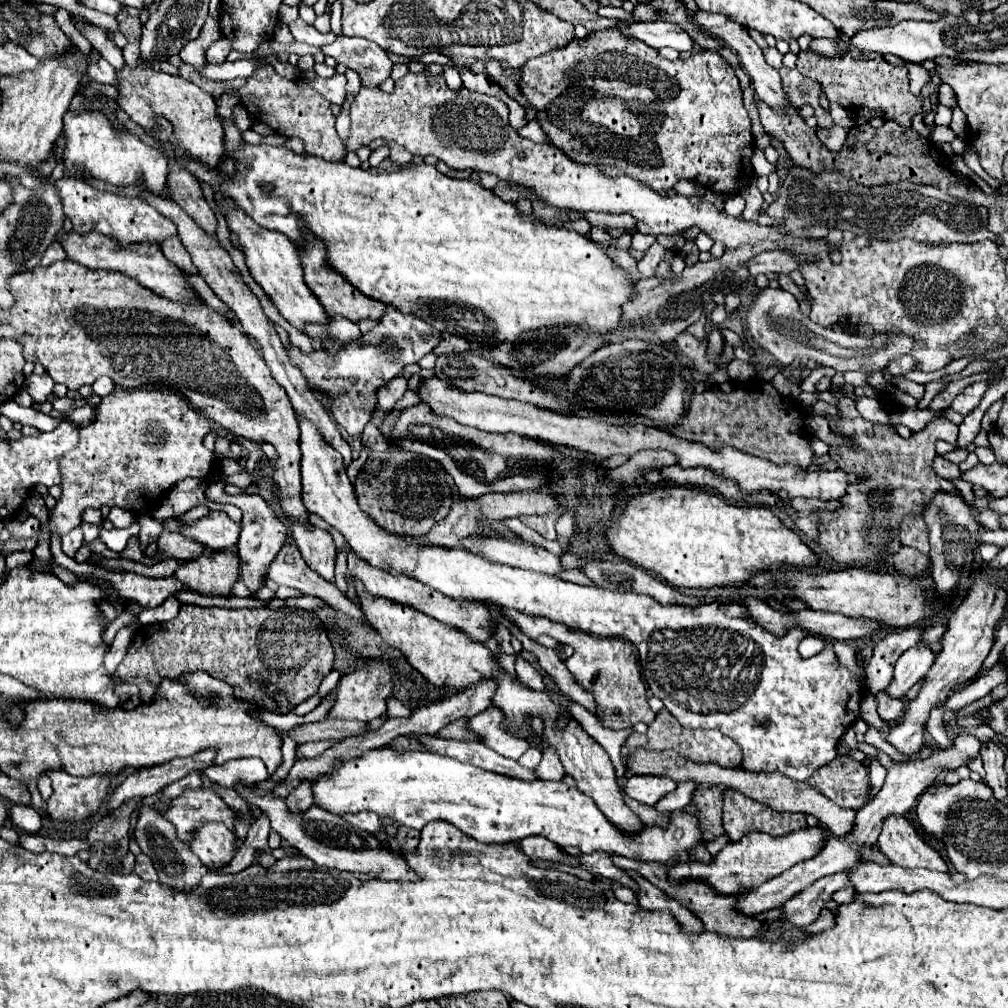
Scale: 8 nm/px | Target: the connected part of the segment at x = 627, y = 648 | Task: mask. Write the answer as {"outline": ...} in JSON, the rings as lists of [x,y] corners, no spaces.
{"outline":[[[505,610],[507,616],[511,616],[517,626],[529,636],[537,638],[539,634],[547,634],[555,638],[557,642],[571,644],[575,648],[575,654],[565,660],[569,672],[583,684],[587,690],[593,692],[595,700],[599,702],[599,720],[603,726],[611,730],[631,728],[635,722],[653,722],[655,712],[649,708],[645,698],[645,684],[639,672],[639,660],[633,660],[633,648],[631,644],[623,640],[603,640],[593,636],[583,636],[581,632],[569,632],[569,628],[563,628],[561,624],[551,624],[549,620],[543,620],[543,616],[523,616],[521,612]]]}

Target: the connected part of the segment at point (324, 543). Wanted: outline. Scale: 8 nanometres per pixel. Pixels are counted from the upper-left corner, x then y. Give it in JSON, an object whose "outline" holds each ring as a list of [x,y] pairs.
{"outline":[[[291,520],[293,526],[293,536],[295,536],[295,544],[301,550],[303,560],[307,562],[307,566],[317,572],[323,580],[327,582],[335,582],[333,578],[333,570],[335,570],[335,544],[333,538],[321,530],[311,526],[307,530],[305,524],[299,524],[295,520]]]}

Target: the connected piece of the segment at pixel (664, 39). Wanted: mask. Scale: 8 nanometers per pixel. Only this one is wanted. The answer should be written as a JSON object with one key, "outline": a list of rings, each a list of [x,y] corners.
{"outline":[[[637,22],[629,26],[621,26],[619,32],[627,40],[645,42],[655,50],[669,46],[679,52],[685,52],[685,50],[691,50],[693,46],[693,40],[687,36],[687,32],[683,32],[677,24],[671,24],[671,22],[649,22],[649,24]]]}

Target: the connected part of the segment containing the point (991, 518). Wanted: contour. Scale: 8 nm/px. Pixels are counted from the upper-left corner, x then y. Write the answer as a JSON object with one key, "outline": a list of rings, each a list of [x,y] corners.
{"outline":[[[979,510],[979,524],[985,530],[999,530],[999,514],[993,510]]]}

